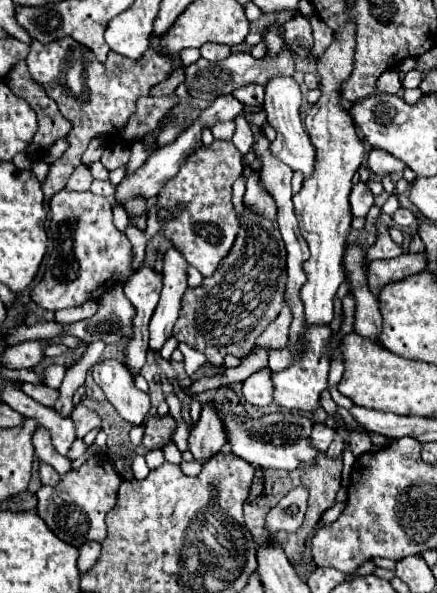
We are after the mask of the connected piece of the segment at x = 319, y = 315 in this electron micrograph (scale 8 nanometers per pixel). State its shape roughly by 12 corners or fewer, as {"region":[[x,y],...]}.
{"region":[[355,26],[317,58],[315,170],[293,196],[309,244],[307,324],[333,320],[365,142],[341,106]]}

